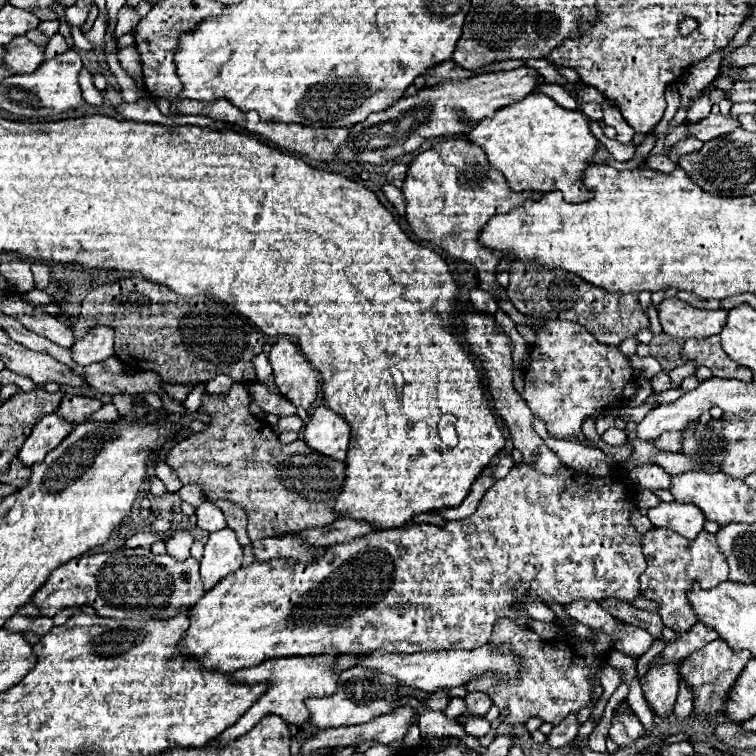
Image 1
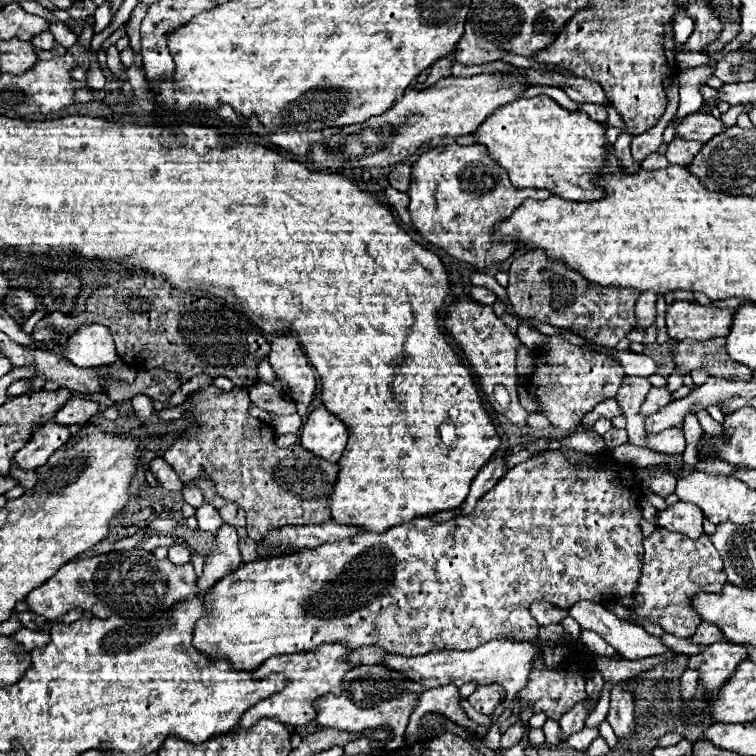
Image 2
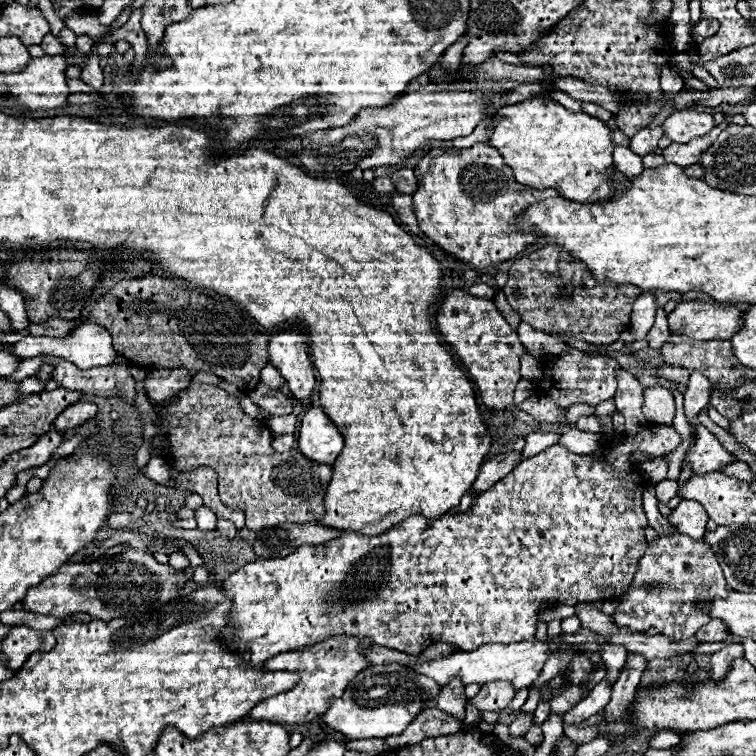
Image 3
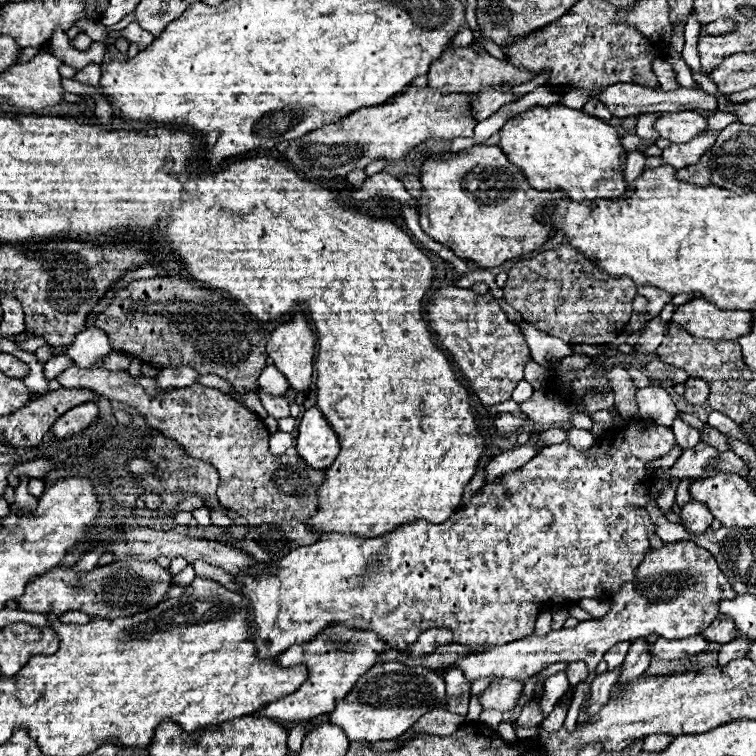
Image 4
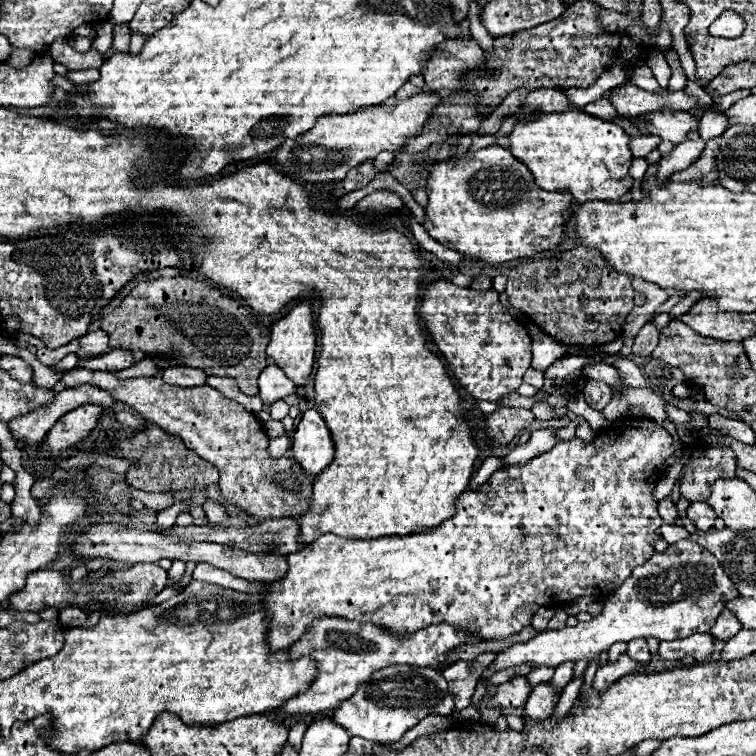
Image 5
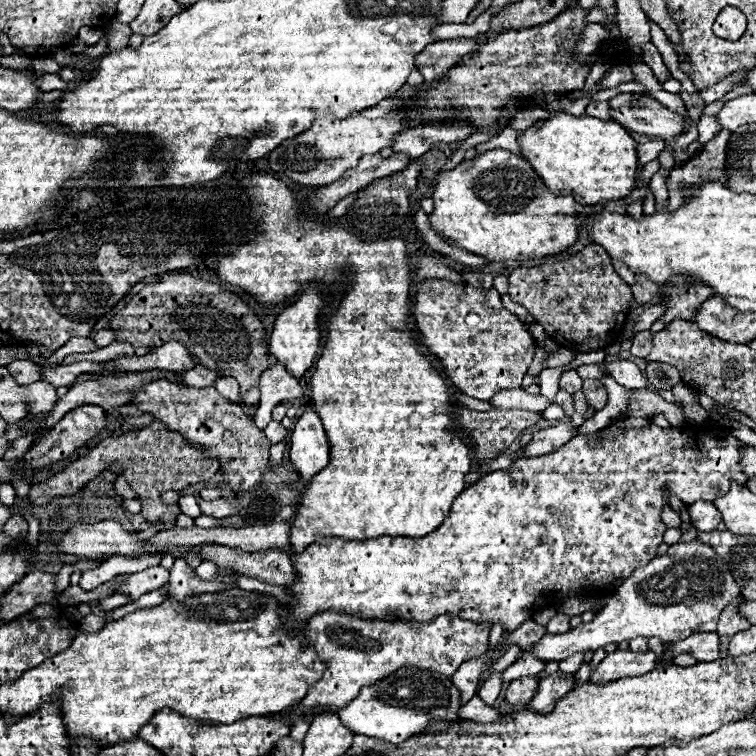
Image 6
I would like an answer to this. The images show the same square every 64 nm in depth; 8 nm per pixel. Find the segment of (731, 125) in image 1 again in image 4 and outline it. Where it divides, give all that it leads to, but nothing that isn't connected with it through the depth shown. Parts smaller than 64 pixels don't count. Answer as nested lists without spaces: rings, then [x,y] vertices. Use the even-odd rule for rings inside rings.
[[[690,110],[668,112],[656,120],[654,130],[660,134],[660,138],[670,140],[672,144],[684,144],[706,130],[706,116],[700,116]]]

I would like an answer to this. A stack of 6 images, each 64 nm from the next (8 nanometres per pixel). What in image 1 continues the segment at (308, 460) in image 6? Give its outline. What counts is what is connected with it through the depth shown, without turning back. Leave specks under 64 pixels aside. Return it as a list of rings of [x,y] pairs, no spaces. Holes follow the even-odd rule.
[[[318,406],[304,428],[306,446],[338,462],[346,458],[348,440],[350,440],[350,426],[326,406]]]

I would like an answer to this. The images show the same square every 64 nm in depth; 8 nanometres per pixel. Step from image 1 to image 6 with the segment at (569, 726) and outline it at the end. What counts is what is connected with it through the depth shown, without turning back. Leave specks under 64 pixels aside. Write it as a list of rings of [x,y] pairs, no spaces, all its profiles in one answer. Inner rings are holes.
[[[614,650],[606,654],[606,658],[596,666],[590,674],[590,682],[608,684],[626,676],[644,676],[656,666],[656,654],[652,650],[646,652],[630,652],[630,650]]]

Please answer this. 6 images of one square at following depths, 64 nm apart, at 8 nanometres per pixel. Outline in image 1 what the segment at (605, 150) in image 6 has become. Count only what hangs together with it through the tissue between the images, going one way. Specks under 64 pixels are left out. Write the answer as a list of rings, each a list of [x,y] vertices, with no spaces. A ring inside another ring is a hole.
[[[530,94],[520,102],[496,110],[492,118],[480,120],[468,132],[468,140],[484,148],[490,166],[498,168],[516,192],[562,192],[568,202],[592,198],[592,190],[580,184],[580,176],[594,164],[598,150],[590,122],[582,112],[564,110],[544,94]]]

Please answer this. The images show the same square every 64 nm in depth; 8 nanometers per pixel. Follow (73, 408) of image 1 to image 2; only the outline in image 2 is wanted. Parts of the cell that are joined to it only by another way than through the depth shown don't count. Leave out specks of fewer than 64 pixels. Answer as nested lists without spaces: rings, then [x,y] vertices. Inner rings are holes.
[[[70,398],[54,416],[56,422],[60,424],[86,424],[94,414],[98,414],[98,404],[90,400],[80,400],[80,398]]]

